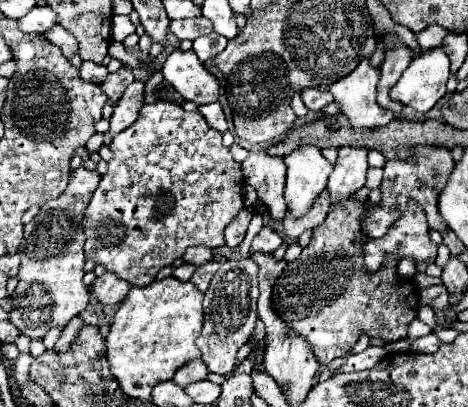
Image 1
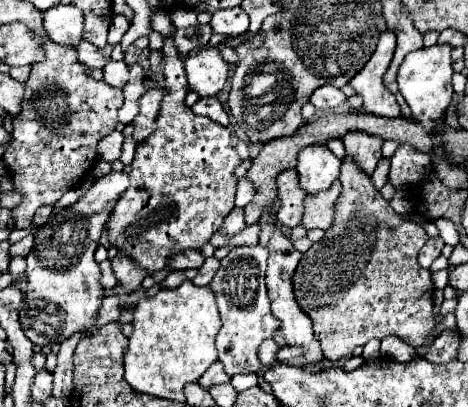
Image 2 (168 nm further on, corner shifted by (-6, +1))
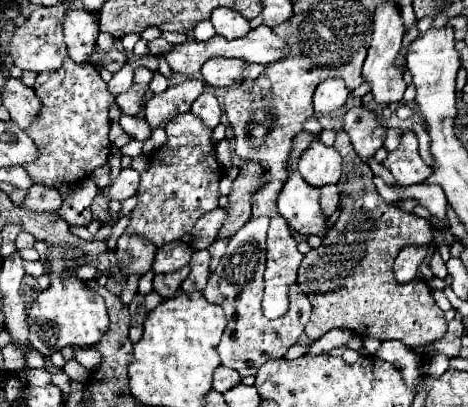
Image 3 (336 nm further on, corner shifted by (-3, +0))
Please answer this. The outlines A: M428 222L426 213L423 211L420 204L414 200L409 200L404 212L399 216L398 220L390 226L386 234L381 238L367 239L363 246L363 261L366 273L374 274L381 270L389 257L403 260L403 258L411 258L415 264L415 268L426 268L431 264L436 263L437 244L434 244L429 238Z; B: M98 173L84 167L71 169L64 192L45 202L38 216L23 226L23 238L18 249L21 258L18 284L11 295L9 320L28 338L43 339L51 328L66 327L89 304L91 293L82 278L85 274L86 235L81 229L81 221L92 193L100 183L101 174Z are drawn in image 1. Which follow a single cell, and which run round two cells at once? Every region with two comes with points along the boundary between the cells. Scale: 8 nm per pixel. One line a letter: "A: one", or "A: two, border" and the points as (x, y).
A: one
B: one

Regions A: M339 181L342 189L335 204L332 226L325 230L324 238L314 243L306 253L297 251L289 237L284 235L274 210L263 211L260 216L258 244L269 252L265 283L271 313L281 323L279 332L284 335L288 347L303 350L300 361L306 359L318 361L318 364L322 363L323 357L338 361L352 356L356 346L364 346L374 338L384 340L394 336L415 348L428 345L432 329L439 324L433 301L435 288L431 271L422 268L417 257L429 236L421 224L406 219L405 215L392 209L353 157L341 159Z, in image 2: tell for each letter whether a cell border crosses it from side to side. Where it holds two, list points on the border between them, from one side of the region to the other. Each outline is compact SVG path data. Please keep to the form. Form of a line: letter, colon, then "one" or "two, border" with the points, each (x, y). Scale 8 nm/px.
A: two, border (303, 253), (293, 272), (292, 287), (297, 304), (311, 320), (312, 332), (323, 356)

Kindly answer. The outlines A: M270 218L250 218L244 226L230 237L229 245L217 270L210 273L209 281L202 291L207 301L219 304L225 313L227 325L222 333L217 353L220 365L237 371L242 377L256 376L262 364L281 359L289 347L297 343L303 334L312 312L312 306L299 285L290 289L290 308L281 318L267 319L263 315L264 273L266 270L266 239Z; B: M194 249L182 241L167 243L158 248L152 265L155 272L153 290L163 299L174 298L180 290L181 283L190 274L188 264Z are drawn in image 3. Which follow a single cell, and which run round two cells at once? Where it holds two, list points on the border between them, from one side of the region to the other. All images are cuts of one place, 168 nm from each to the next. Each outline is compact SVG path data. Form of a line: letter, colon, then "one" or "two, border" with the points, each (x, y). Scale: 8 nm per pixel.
A: one
B: two, border (187, 266), (184, 265), (175, 271), (157, 273), (155, 275)

